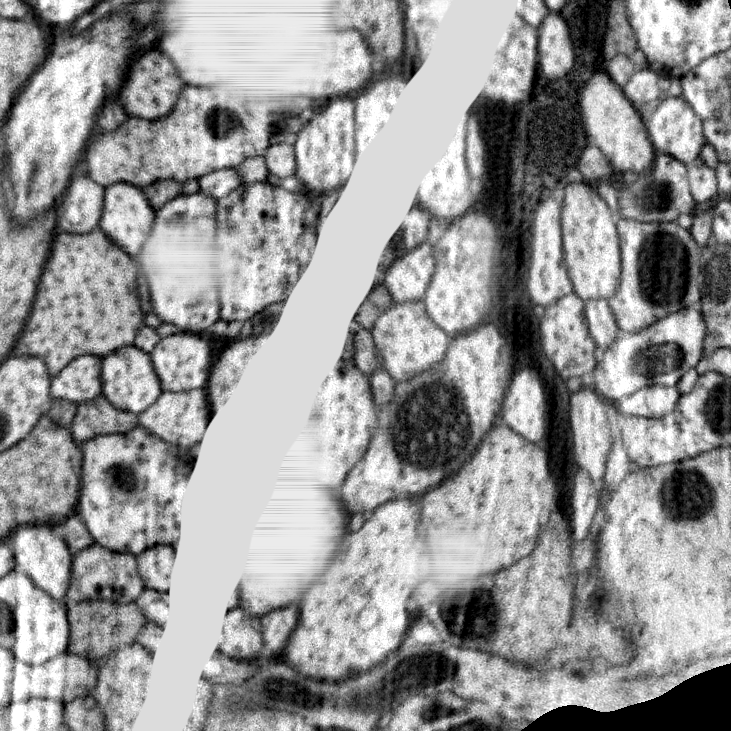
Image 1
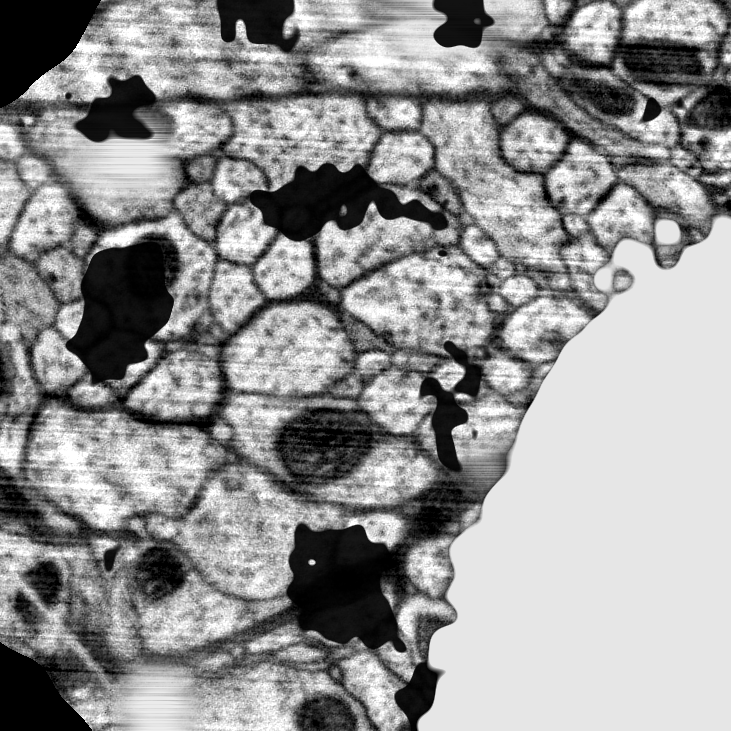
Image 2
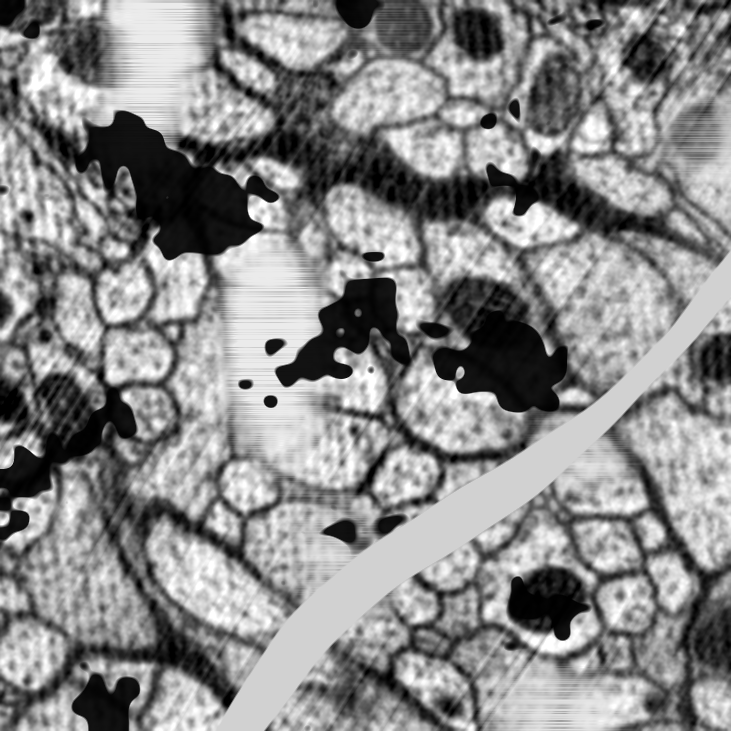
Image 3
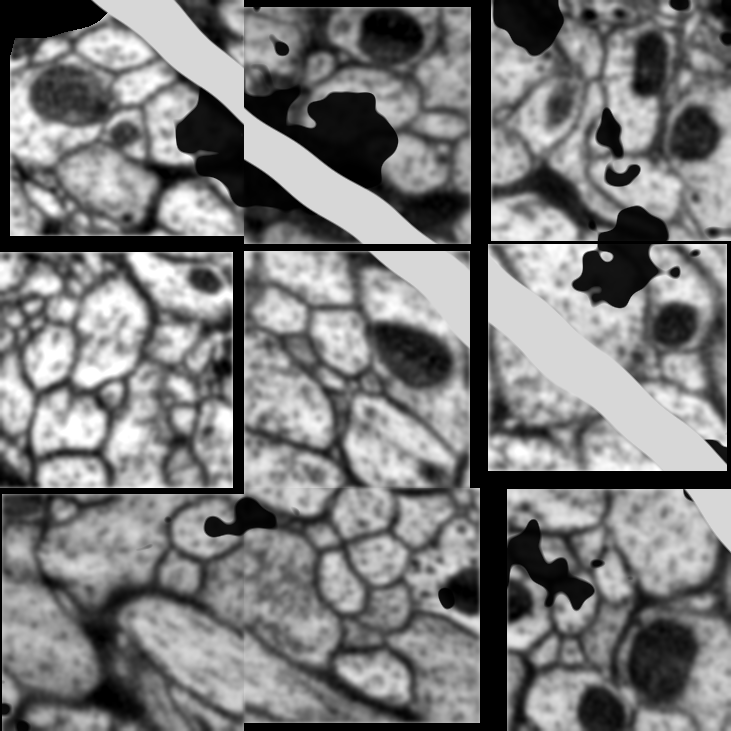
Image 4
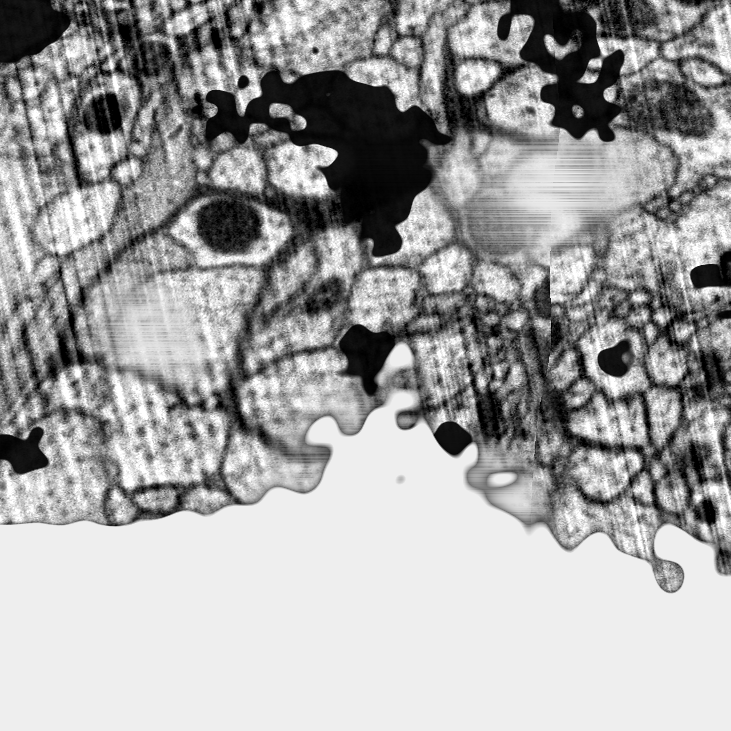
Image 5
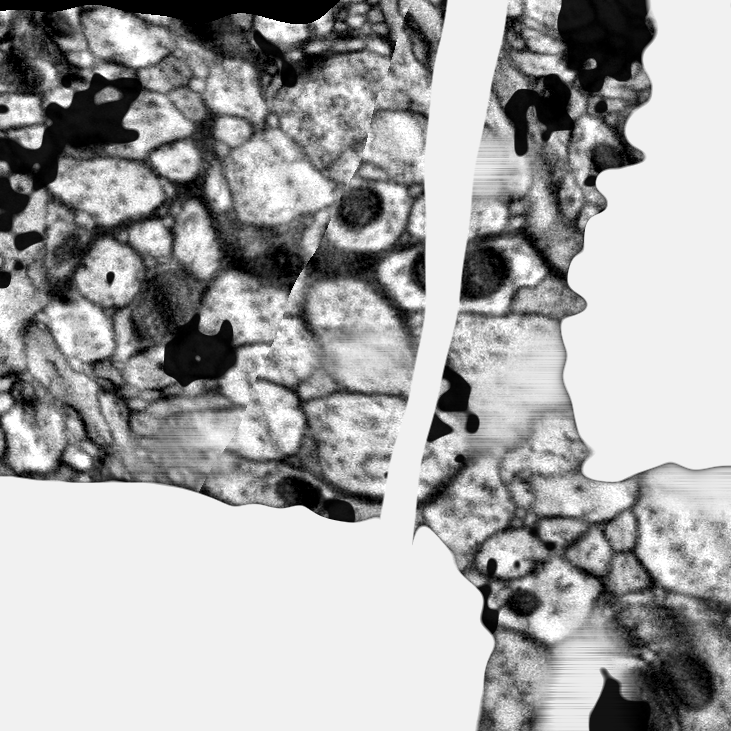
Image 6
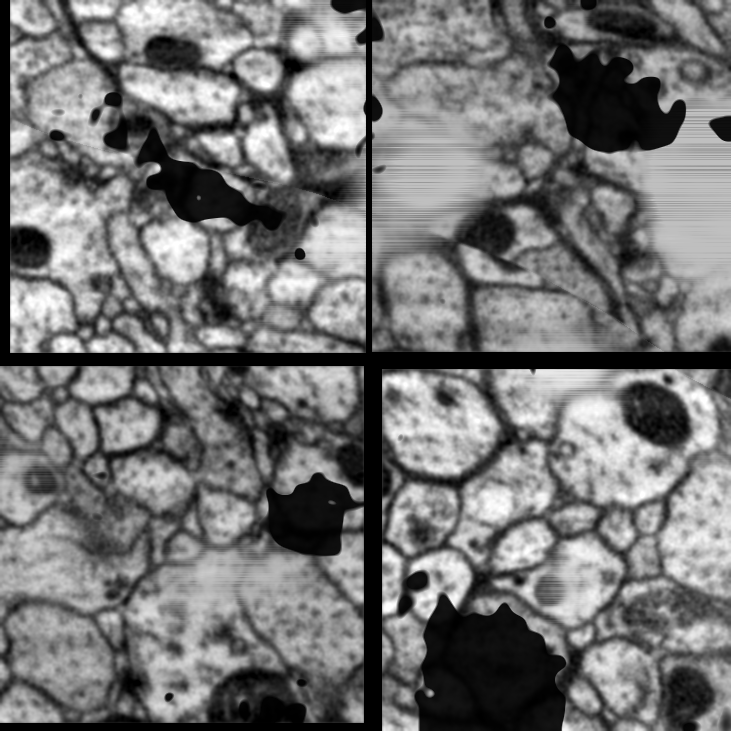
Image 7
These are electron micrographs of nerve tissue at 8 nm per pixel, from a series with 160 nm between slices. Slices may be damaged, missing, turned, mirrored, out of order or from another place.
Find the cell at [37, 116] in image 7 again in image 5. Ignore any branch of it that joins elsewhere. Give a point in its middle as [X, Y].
[636, 167]

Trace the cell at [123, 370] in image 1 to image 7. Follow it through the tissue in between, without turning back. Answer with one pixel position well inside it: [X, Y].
[438, 584]

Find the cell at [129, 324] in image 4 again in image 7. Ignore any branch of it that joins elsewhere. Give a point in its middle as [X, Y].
[104, 375]

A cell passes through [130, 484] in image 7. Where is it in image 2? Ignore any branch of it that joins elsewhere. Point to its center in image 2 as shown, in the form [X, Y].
[533, 141]

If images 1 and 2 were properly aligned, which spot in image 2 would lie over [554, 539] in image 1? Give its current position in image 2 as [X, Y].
[254, 623]

